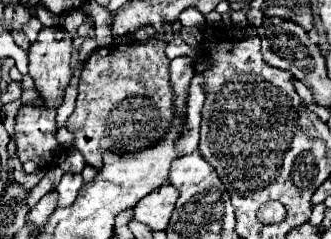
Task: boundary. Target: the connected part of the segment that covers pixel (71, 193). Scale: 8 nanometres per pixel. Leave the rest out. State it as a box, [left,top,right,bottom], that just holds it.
[56,174,82,206]

